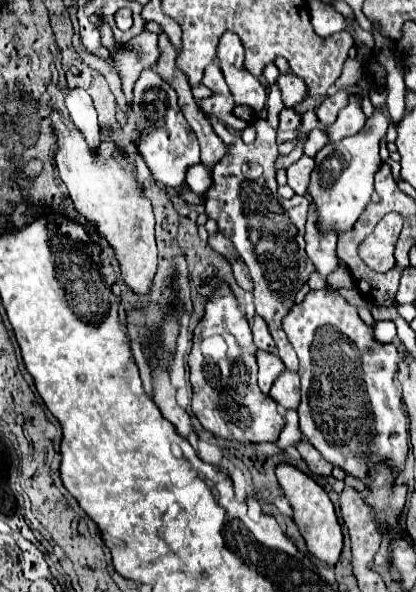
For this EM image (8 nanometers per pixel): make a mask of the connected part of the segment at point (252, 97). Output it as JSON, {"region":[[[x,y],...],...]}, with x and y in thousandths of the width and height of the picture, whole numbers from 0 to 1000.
{"region":[[[543,54],[524,74],[524,105],[567,176],[601,179],[615,193],[635,182],[639,152],[615,128],[587,115],[587,81],[567,57]]]}

